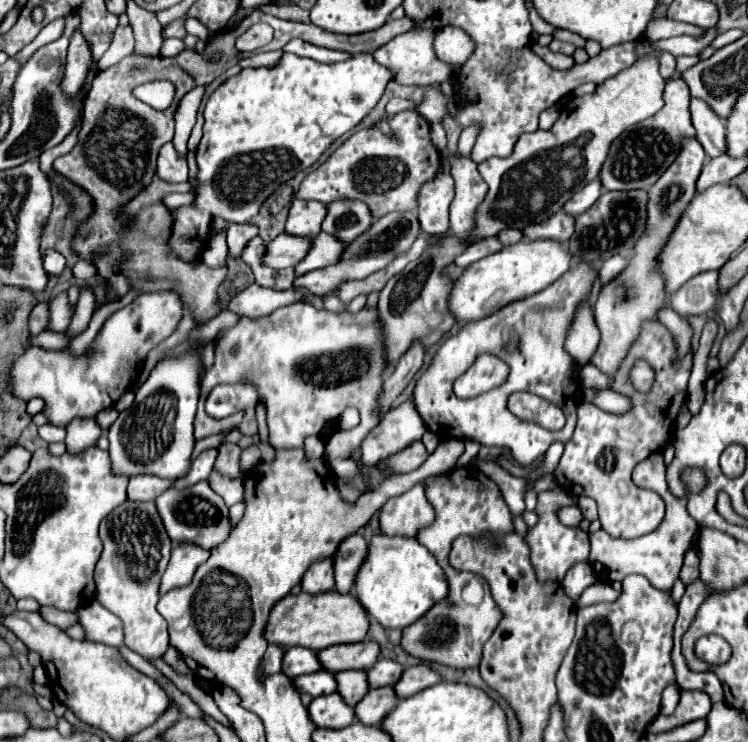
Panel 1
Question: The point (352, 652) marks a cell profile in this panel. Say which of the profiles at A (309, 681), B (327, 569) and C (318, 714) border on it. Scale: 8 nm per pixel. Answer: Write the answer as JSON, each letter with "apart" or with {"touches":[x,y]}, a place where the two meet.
{"A":{"touches":[329,670]},"B":"apart","C":"apart"}

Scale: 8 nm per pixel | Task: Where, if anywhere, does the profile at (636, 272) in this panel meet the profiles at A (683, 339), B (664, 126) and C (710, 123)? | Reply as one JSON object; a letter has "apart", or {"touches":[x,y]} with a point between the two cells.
{"A":{"touches":[659,312]},"B":{"touches":[671,163]},"C":{"touches":[702,147]}}

